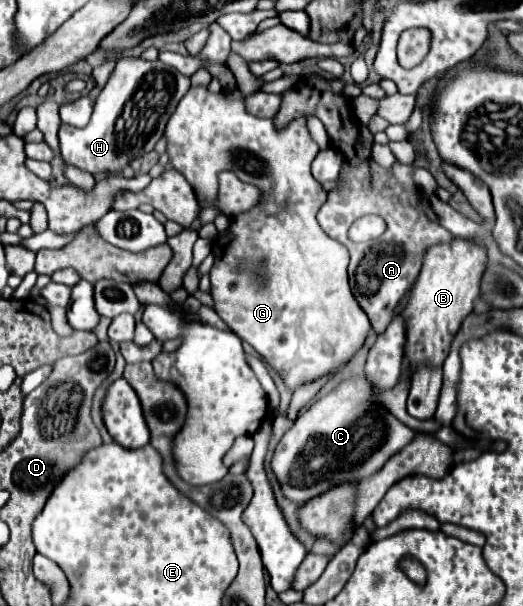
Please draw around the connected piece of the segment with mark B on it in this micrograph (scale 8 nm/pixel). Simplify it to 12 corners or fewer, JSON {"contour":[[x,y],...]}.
{"contour":[[486,247],[426,249],[402,311],[406,359],[444,363],[472,313]]}

